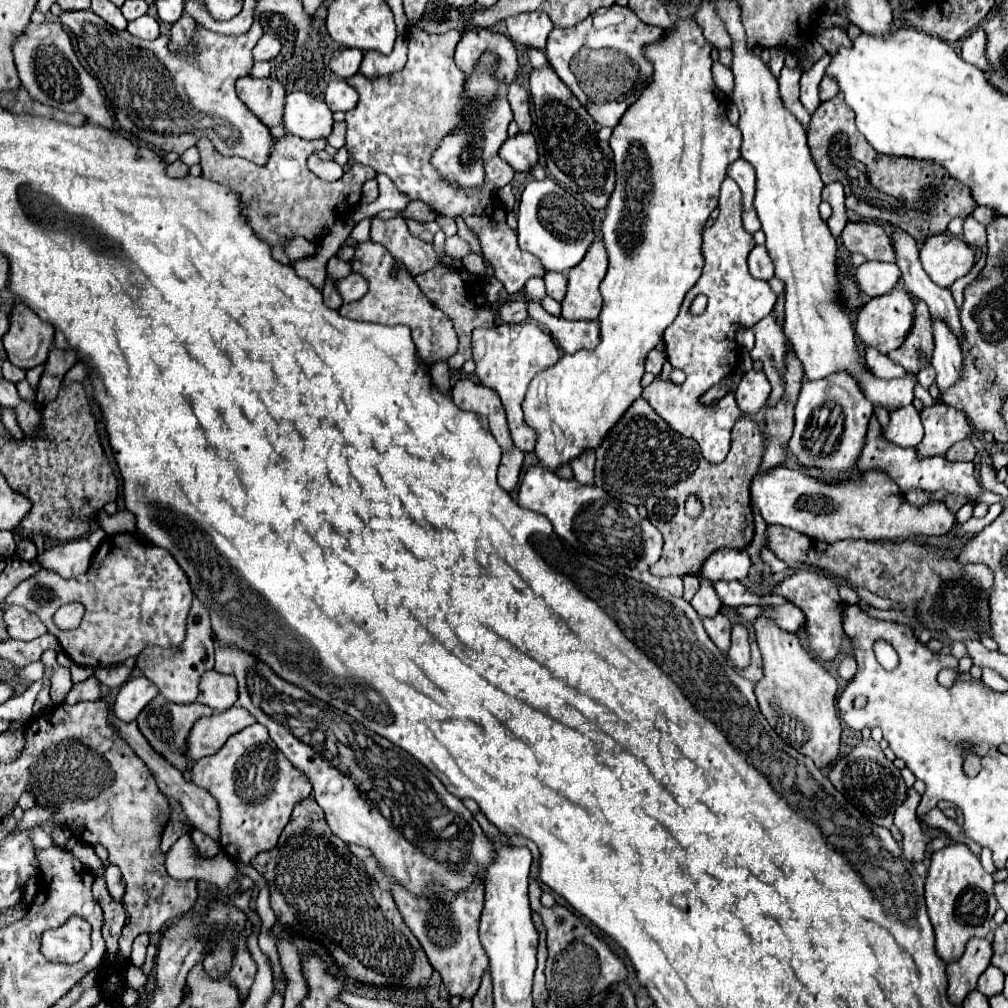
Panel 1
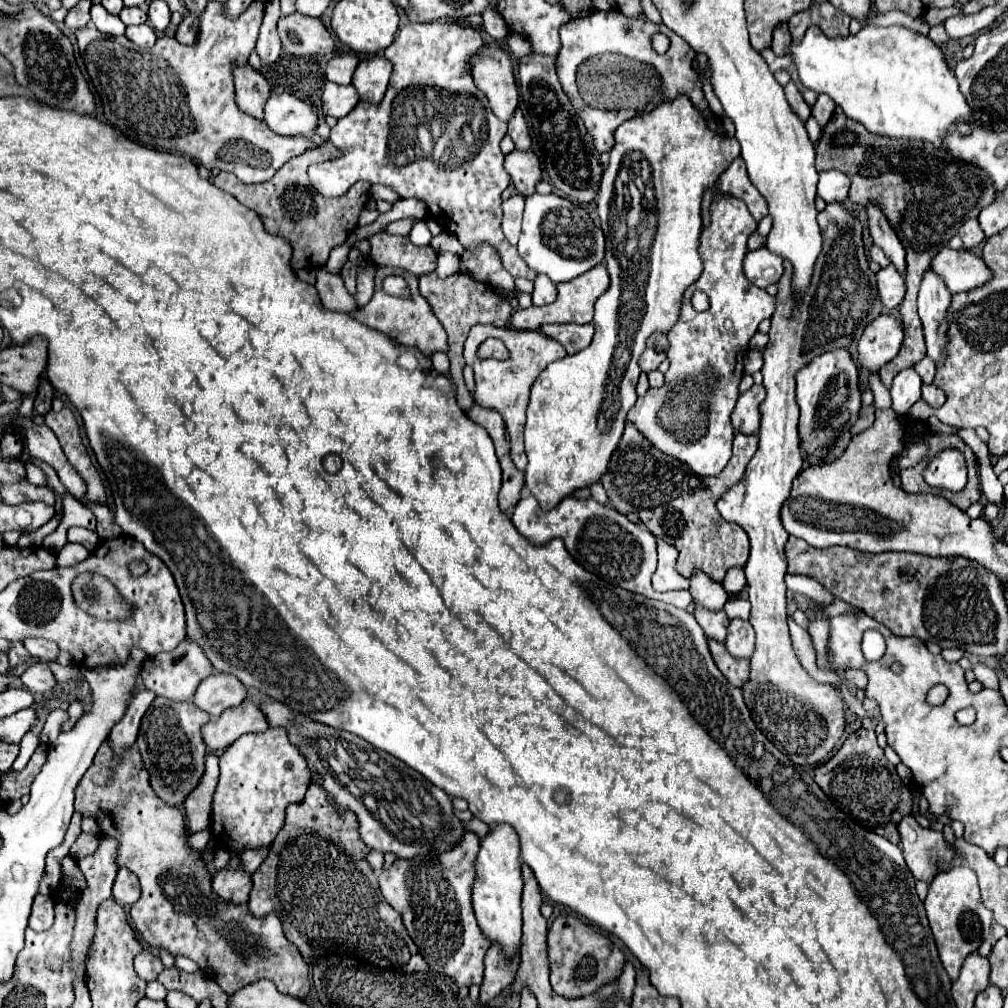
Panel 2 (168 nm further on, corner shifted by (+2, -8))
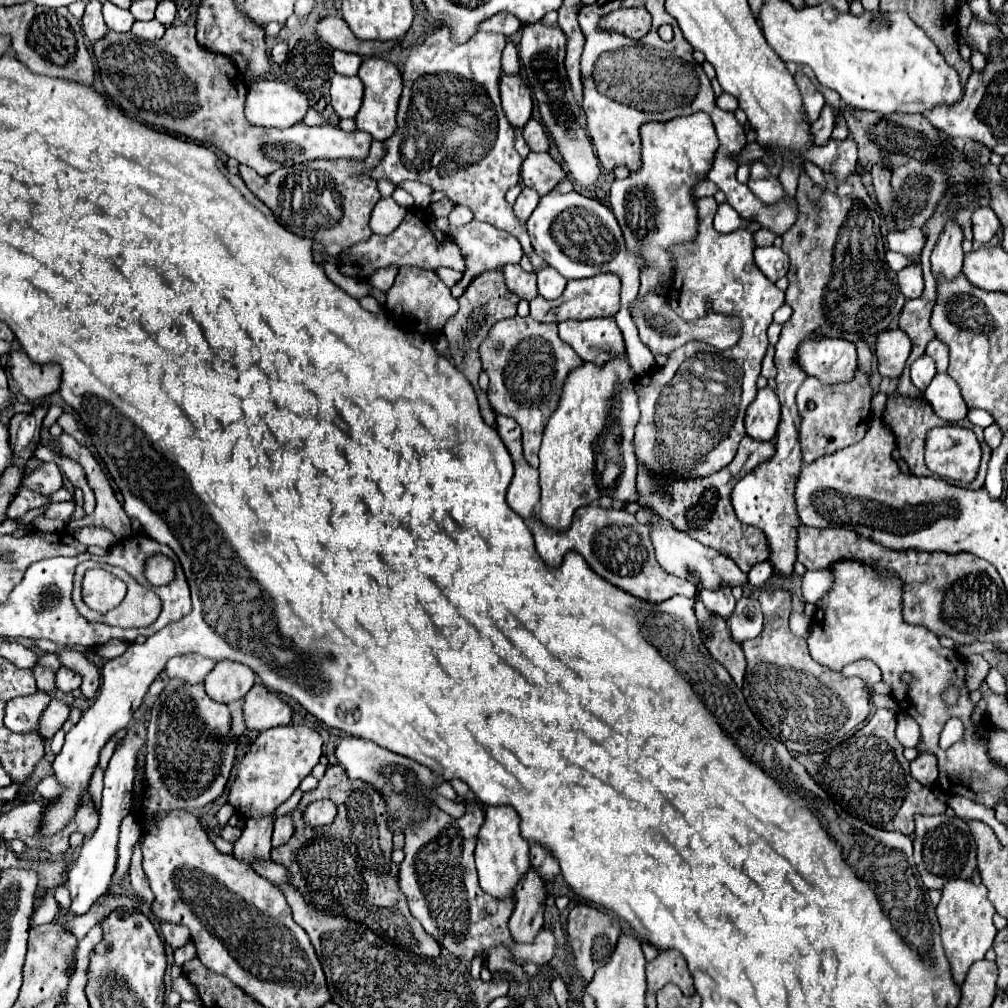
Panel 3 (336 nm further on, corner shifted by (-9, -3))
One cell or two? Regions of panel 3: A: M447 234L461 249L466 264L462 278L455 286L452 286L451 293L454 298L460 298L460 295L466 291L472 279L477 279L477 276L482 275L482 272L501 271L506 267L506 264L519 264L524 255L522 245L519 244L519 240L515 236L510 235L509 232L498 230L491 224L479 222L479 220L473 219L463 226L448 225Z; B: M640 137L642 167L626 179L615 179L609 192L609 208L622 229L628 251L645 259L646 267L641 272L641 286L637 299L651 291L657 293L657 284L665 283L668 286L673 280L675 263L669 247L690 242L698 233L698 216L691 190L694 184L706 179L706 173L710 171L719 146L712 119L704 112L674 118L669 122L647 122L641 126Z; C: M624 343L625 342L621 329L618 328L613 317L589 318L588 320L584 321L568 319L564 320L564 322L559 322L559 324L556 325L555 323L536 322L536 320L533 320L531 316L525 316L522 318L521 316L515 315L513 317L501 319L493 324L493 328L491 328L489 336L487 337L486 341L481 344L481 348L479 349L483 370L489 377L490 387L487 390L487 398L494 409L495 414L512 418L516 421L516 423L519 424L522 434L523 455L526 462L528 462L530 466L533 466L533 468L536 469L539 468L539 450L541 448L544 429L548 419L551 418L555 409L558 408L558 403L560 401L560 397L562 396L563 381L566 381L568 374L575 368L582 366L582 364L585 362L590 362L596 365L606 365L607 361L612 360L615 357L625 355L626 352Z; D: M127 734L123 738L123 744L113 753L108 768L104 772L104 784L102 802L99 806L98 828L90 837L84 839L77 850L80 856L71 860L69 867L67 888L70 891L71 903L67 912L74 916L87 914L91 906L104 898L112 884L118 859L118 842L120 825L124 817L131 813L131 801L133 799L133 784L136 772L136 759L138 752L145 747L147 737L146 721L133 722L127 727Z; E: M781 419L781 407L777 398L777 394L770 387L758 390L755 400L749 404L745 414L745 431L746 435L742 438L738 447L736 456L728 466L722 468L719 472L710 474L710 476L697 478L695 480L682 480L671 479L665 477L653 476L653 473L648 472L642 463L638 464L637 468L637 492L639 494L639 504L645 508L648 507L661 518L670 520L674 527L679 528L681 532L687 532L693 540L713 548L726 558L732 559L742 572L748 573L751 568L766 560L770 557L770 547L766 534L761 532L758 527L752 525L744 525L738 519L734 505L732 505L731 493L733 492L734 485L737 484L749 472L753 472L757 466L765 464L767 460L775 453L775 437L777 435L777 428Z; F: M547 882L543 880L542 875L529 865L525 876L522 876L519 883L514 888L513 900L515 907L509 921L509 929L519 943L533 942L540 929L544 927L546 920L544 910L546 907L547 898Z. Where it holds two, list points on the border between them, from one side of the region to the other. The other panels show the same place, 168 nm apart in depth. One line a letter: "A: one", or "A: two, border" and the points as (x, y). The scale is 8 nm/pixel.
A: one
B: one
C: two, border (557, 325), (559, 336), (584, 362)
D: one
E: two, border (747, 436), (749, 435), (759, 441), (773, 442)
F: one

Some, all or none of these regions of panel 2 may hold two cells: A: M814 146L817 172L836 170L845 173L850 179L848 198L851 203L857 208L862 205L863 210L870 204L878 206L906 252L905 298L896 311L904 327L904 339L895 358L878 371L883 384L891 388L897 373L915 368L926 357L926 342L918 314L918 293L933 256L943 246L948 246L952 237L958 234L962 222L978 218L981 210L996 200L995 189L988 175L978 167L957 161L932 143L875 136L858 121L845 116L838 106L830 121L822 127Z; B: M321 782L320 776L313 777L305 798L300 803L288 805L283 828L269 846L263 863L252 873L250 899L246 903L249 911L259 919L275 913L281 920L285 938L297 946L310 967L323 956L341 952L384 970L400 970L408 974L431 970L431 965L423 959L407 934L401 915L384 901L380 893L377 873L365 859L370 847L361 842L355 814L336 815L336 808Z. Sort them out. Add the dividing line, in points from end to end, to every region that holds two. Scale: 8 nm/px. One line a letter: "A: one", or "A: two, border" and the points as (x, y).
A: one
B: one

